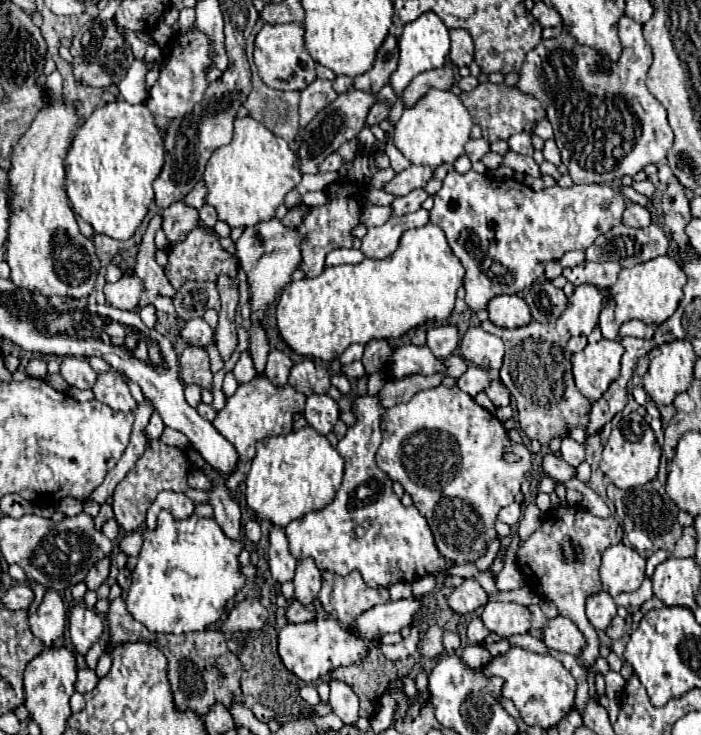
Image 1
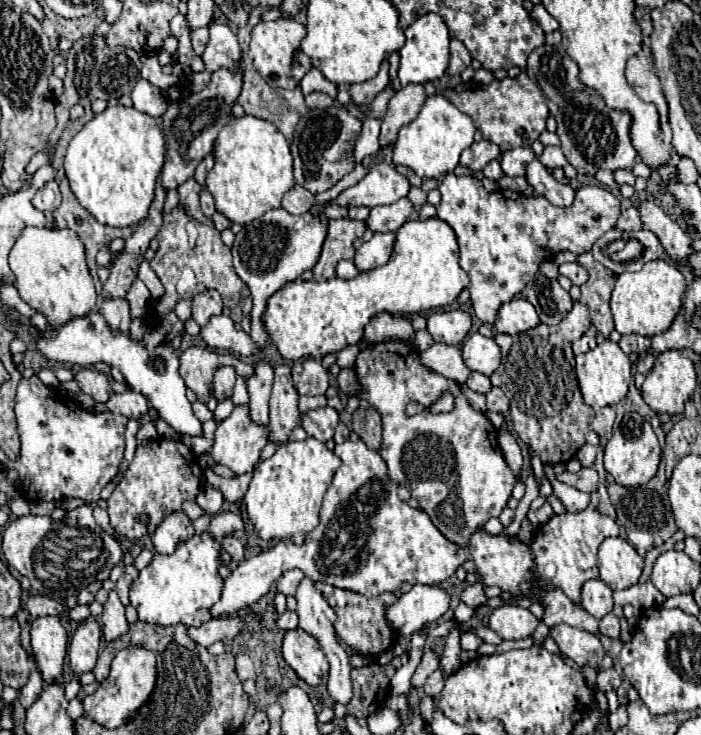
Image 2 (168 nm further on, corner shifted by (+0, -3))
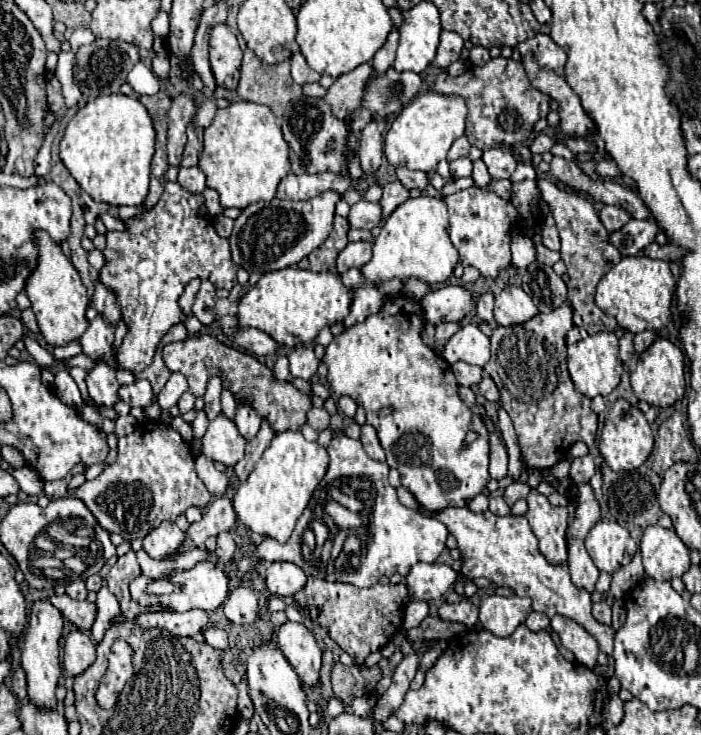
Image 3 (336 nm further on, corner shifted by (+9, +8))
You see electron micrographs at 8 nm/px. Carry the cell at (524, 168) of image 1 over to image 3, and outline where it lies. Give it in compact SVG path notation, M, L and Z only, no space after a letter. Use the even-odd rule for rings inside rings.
M539 176L537 178L537 188L541 194L541 200L547 204L549 212L553 214L555 222L557 222L557 230L561 236L561 260L567 266L567 274L569 274L569 302L573 306L575 312L581 314L583 318L583 328L589 334L597 334L597 332L613 332L617 328L617 322L607 316L605 312L601 312L595 306L595 286L597 282L613 268L613 264L617 264L621 260L621 256L617 256L617 248L609 248L609 244L605 244L605 236L609 236L609 232L605 230L605 226L601 224L597 210L593 208L593 204L583 198L579 192L575 190L561 190L557 184L553 184L551 180Z

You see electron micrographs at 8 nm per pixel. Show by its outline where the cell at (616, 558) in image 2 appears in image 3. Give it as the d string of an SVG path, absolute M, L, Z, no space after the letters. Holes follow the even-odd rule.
M599 520L599 522L589 530L589 534L587 534L587 538L585 538L585 548L587 548L591 560L595 562L595 566L597 566L601 572L613 574L613 572L617 572L621 566L627 566L627 564L633 560L633 556L635 556L635 552L637 552L637 542L629 536L627 528L619 526L617 522L613 522L613 520Z

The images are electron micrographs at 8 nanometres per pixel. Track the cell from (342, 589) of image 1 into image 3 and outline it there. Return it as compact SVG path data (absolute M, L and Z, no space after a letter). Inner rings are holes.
M313 578L313 582L307 584L307 588L309 590L301 590L295 596L295 602L299 606L307 604L317 606L321 610L321 614L317 616L317 624L327 628L329 636L357 660L363 660L369 652L383 648L401 628L405 596L407 596L405 584L387 584L387 586L375 584L373 588L357 588L353 584Z

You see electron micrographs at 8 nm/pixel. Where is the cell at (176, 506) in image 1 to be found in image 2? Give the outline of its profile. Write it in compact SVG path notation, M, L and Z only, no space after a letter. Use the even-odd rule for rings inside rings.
M182 511L170 513L158 525L156 533L152 535L154 551L170 555L170 553L174 553L174 547L178 547L178 543L182 543L182 539L190 539L190 535L194 535L194 527L192 527L190 519Z

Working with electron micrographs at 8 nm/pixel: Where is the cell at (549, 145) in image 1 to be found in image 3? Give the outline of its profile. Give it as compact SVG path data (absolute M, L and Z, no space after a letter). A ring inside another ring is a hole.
M541 132L541 134L533 140L533 144L529 146L529 150L531 150L533 154L545 154L545 152L551 150L553 144L555 144L555 140L553 140L551 136L547 136L545 132Z

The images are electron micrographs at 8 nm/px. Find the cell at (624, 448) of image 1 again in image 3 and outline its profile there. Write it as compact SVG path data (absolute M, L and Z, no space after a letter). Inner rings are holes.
M619 398L607 418L605 418L605 426L601 432L601 440L599 440L599 452L605 458L605 462L609 464L611 470L633 470L639 468L651 454L653 450L653 434L651 428L643 416L643 412L635 406L631 406L627 400Z

